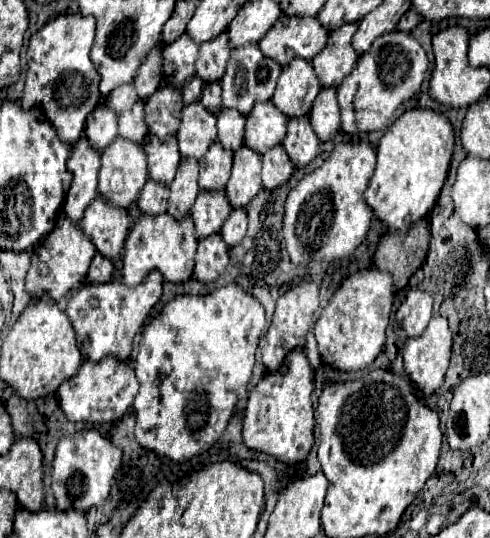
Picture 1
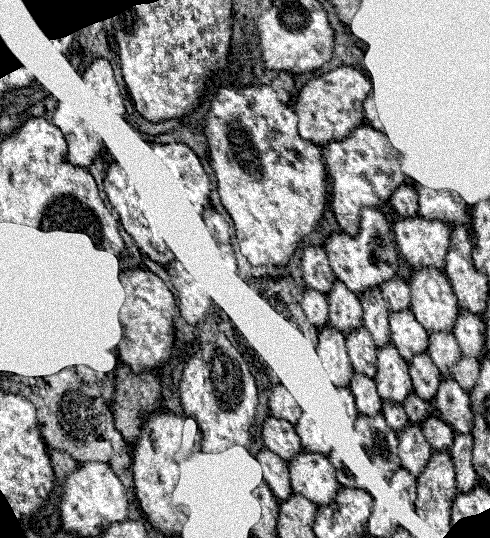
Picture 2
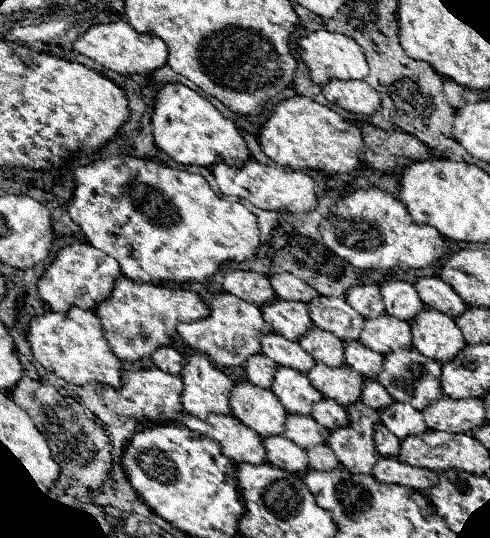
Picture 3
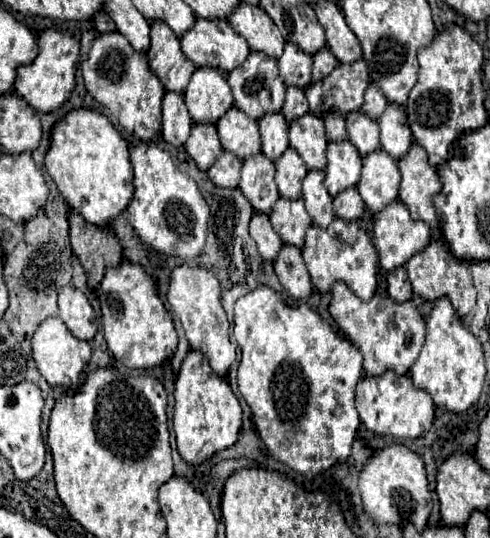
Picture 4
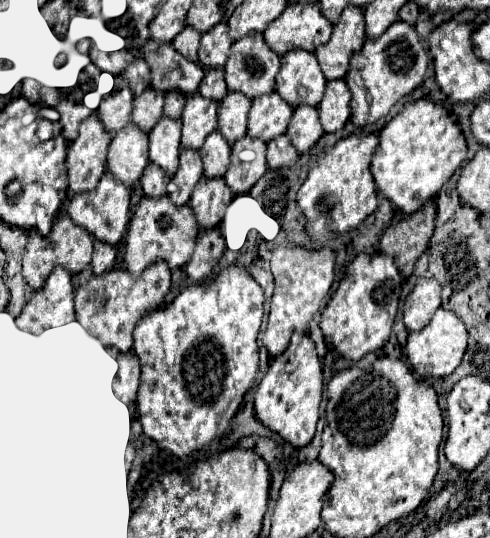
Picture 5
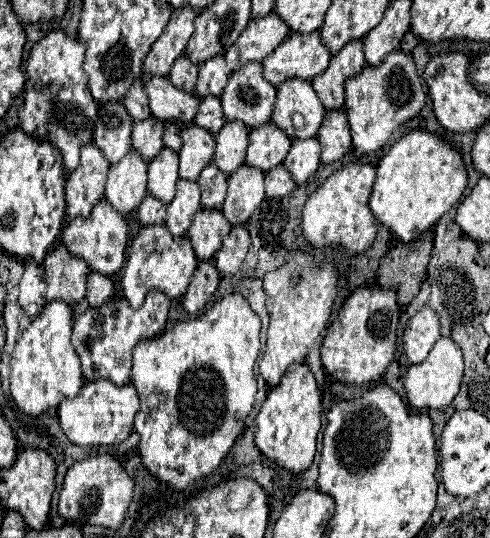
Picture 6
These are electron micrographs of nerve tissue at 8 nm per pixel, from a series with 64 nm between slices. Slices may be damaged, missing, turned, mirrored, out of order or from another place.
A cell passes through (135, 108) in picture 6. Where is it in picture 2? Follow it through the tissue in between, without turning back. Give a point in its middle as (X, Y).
(465, 373)

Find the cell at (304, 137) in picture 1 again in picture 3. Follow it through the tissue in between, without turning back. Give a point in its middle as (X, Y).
(400, 298)

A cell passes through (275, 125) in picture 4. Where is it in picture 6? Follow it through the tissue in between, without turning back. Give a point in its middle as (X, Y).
(230, 150)

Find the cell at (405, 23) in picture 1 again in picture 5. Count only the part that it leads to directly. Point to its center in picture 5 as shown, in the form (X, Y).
(410, 14)

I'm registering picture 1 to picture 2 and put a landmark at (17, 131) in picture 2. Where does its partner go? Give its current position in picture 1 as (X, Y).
(356, 537)

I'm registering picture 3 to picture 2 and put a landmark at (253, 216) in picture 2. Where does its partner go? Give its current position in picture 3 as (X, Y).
(207, 213)

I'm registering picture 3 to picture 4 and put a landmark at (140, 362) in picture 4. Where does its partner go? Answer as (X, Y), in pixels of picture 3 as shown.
(277, 113)

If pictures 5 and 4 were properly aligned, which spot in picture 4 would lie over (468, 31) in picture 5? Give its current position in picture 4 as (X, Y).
(43, 36)

